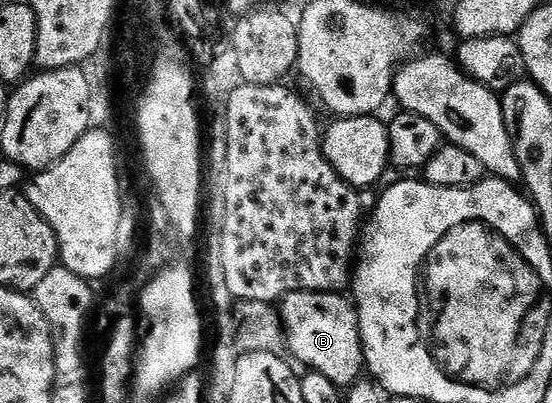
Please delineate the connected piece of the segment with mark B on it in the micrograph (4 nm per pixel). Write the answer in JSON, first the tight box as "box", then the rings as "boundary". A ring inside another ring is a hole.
{"box":[280,292,366,386],"boundary":[[[293,292],[282,297],[280,315],[290,353],[299,365],[307,364],[307,369],[324,374],[328,382],[351,386],[363,375],[366,356],[362,353],[358,309],[344,297],[336,292]]]}

